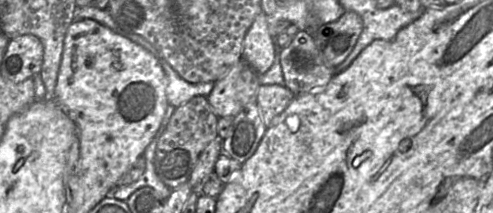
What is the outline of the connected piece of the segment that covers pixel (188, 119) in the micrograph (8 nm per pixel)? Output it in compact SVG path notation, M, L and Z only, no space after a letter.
M195 96L175 108L157 142L154 159L156 173L165 185L173 190L188 182L200 154L218 137L218 119L205 96Z

